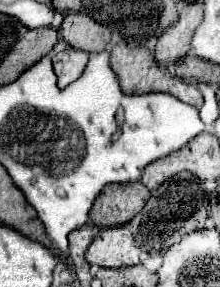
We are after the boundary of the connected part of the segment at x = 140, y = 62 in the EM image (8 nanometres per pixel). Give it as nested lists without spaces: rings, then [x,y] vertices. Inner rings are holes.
[[[119,43],[113,47],[111,51],[111,69],[115,71],[117,79],[119,79],[119,85],[121,85],[121,91],[127,93],[127,95],[141,95],[141,93],[169,93],[169,95],[175,95],[177,99],[193,105],[193,107],[201,107],[203,105],[203,97],[201,97],[201,91],[197,89],[195,83],[189,83],[185,79],[177,79],[177,77],[171,77],[169,71],[153,59],[153,55],[145,49],[145,47],[127,47],[125,43]]]

